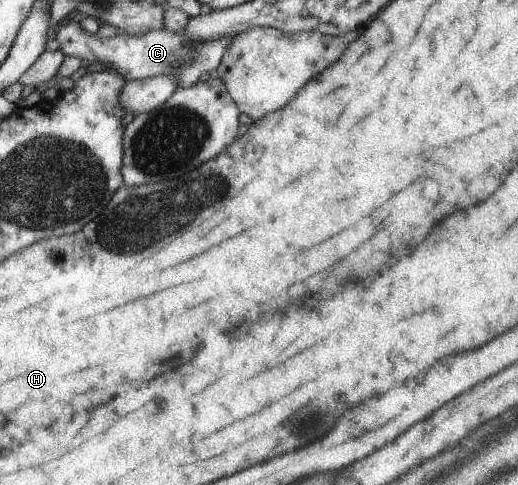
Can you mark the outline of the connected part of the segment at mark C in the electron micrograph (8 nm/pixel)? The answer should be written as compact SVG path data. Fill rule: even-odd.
M63 20L63 25L58 31L52 33L54 39L60 43L63 55L72 55L95 63L100 62L109 70L117 72L127 80L139 80L166 74L175 78L176 85L181 88L195 85L206 77L211 70L216 70L223 54L233 39L233 34L213 36L205 41L192 40L183 32L173 33L164 27L155 28L138 36L126 33L115 34L109 38L97 38L81 28L78 23Z

